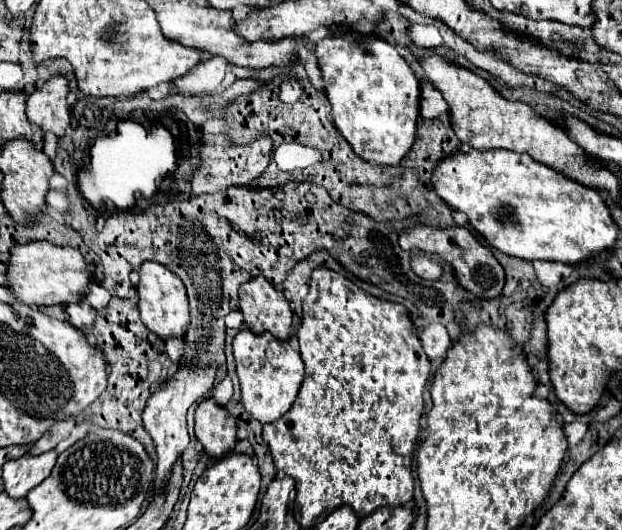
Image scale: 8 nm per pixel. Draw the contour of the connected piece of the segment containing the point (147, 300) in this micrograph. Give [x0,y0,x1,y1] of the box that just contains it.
[138,262,190,340]

